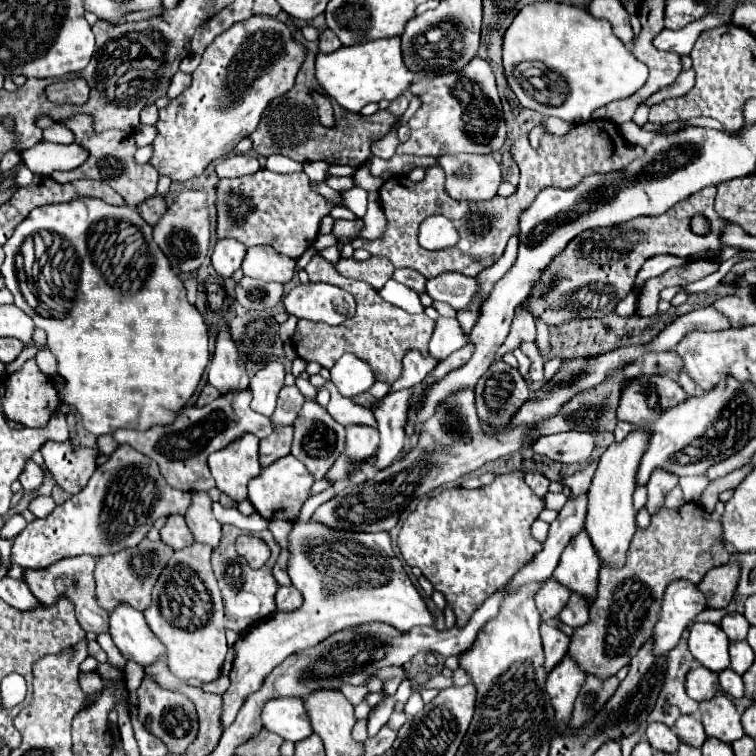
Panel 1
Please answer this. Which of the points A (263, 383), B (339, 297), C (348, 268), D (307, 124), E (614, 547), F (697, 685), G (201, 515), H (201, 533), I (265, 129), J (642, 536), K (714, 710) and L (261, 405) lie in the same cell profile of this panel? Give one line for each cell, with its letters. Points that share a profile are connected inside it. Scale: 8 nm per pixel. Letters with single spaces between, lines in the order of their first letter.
A L
B
C
D I
E
F
G H
J
K

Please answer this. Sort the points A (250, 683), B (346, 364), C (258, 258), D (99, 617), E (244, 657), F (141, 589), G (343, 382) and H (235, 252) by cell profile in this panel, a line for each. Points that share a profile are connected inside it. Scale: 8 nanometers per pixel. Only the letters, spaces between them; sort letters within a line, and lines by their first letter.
A E
B G
C
D
F
H

